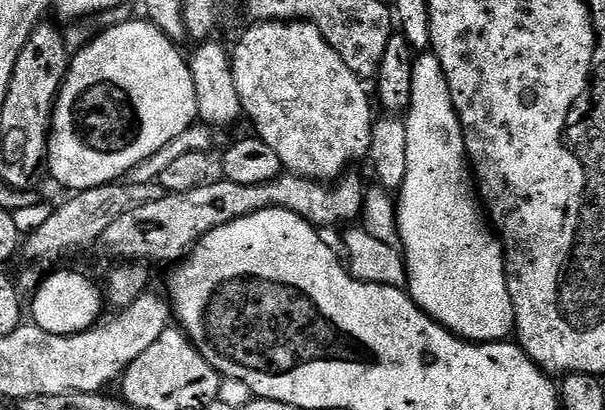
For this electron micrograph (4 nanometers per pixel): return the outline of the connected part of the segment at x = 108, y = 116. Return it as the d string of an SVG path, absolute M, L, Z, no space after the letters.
M148 19L141 20L120 21L116 25L103 28L99 37L97 34L90 44L84 46L78 54L72 57L70 70L66 72L62 90L54 99L54 111L50 114L50 127L46 142L46 164L49 176L54 176L64 188L70 189L66 191L91 189L92 187L121 182L131 169L135 169L140 163L144 163L152 155L156 155L156 151L160 151L160 147L168 147L168 143L172 143L172 139L184 135L184 131L188 131L190 126L195 124L198 108L196 107L196 87L192 83L189 60L184 56L184 53L182 57L181 51L178 50L181 48L175 42L170 41L168 35L164 35L164 31L157 29Z

